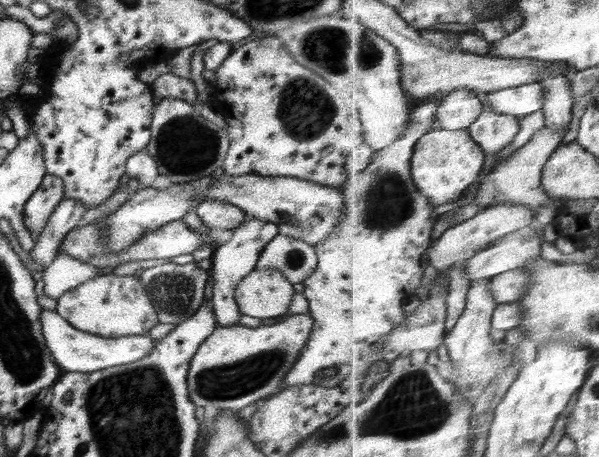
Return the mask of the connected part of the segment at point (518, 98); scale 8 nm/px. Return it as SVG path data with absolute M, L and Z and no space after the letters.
M535 82L488 93L485 104L497 112L524 118L543 110L546 107L546 102L547 96L544 85Z

